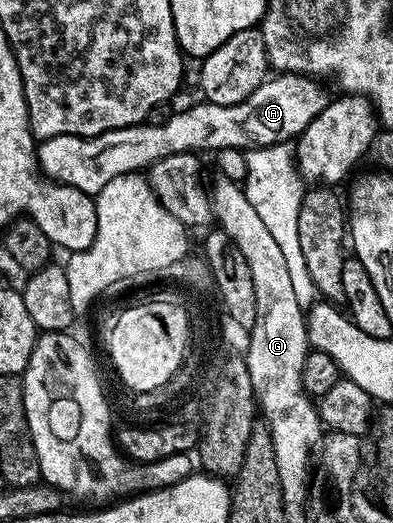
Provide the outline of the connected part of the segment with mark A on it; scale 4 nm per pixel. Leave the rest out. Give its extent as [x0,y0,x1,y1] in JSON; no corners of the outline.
[37,72,332,197]

